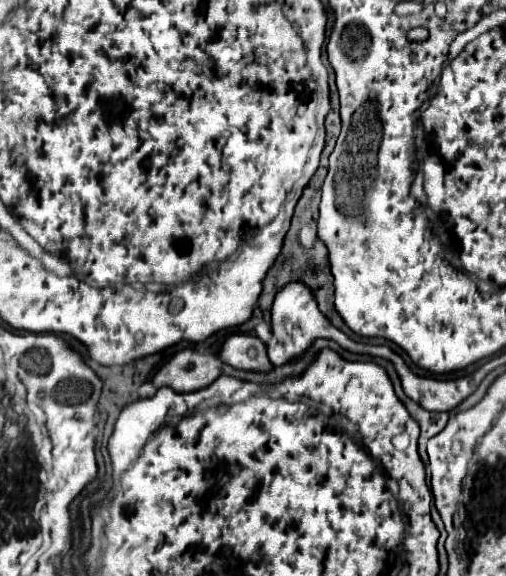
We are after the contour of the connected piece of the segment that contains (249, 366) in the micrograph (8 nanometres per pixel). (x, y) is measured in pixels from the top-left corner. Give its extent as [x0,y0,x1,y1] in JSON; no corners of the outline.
[219,335,273,373]

